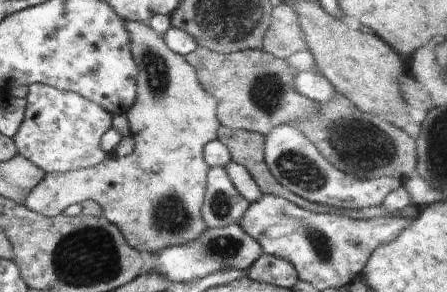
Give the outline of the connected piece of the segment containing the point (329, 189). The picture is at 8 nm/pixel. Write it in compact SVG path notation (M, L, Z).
M277 125L264 137L264 163L271 176L290 193L315 204L327 205L341 210L363 210L381 206L387 195L403 186L398 178L353 178L329 164L315 145L299 132L294 125Z

